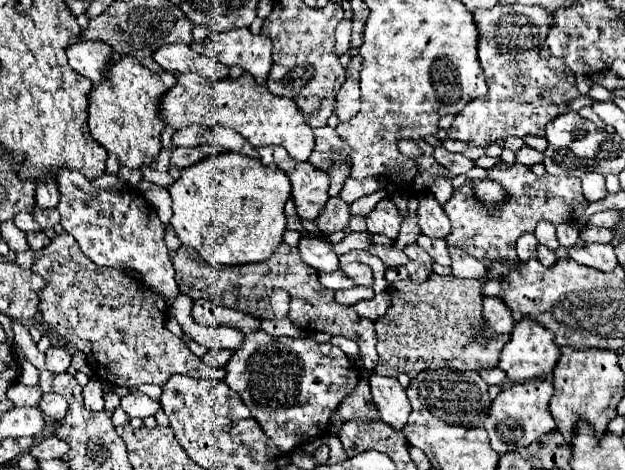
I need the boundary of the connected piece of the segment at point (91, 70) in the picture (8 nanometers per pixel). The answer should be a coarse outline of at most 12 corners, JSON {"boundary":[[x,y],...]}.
{"boundary":[[84,40],[68,46],[70,66],[94,84],[112,58],[106,42]]}

